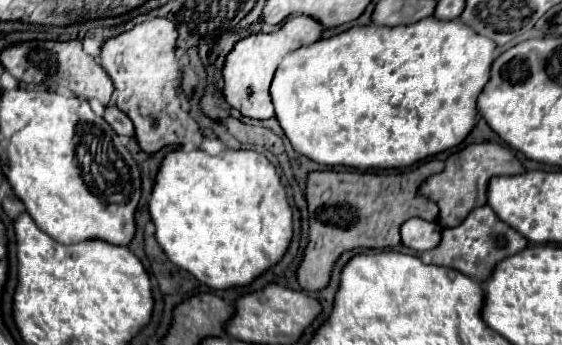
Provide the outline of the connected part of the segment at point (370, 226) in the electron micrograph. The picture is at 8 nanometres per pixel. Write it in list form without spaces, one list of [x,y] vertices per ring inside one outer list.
[[[431,159],[421,163],[419,167],[409,169],[407,173],[393,175],[359,171],[311,171],[305,185],[305,199],[309,209],[309,243],[297,267],[297,283],[307,291],[319,291],[329,283],[331,267],[343,251],[355,247],[395,247],[399,227],[407,219],[421,217],[425,221],[435,221],[439,215],[437,205],[425,197],[419,197],[417,189],[421,181],[425,181],[433,173],[439,173],[441,169],[443,161]]]

